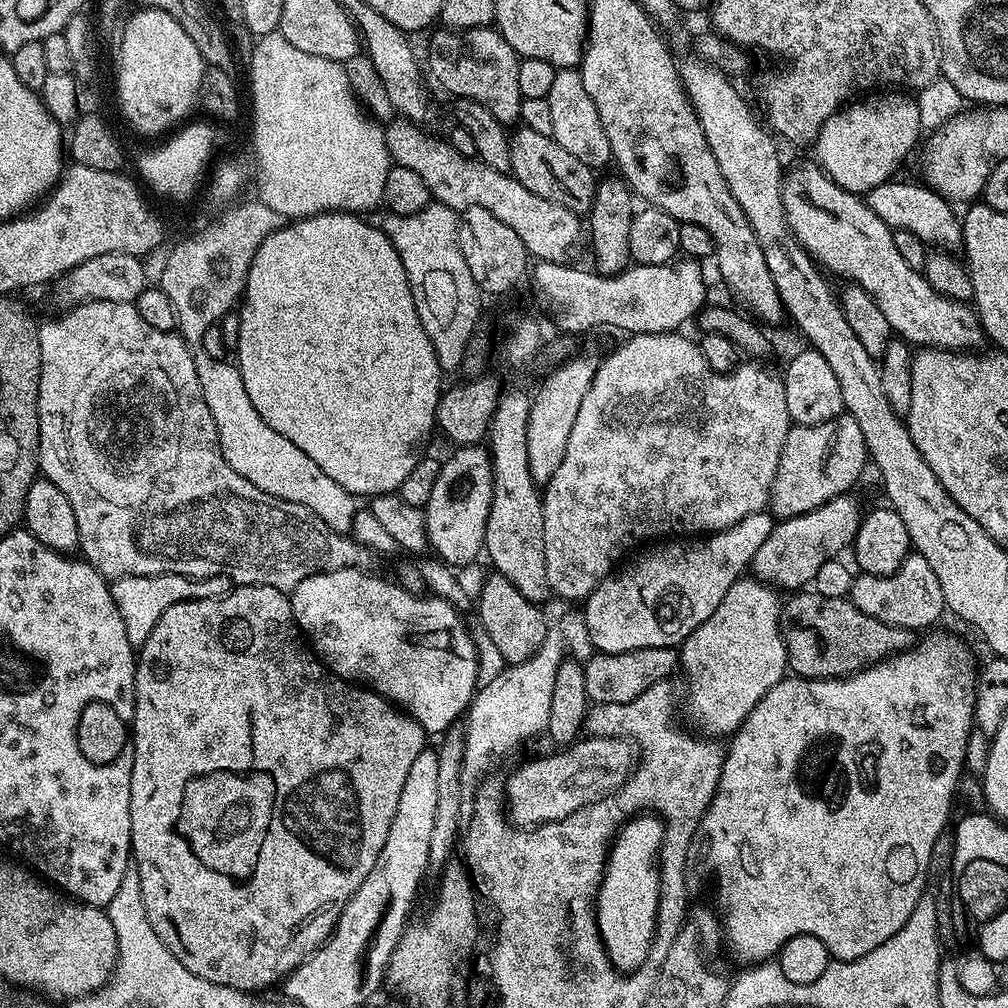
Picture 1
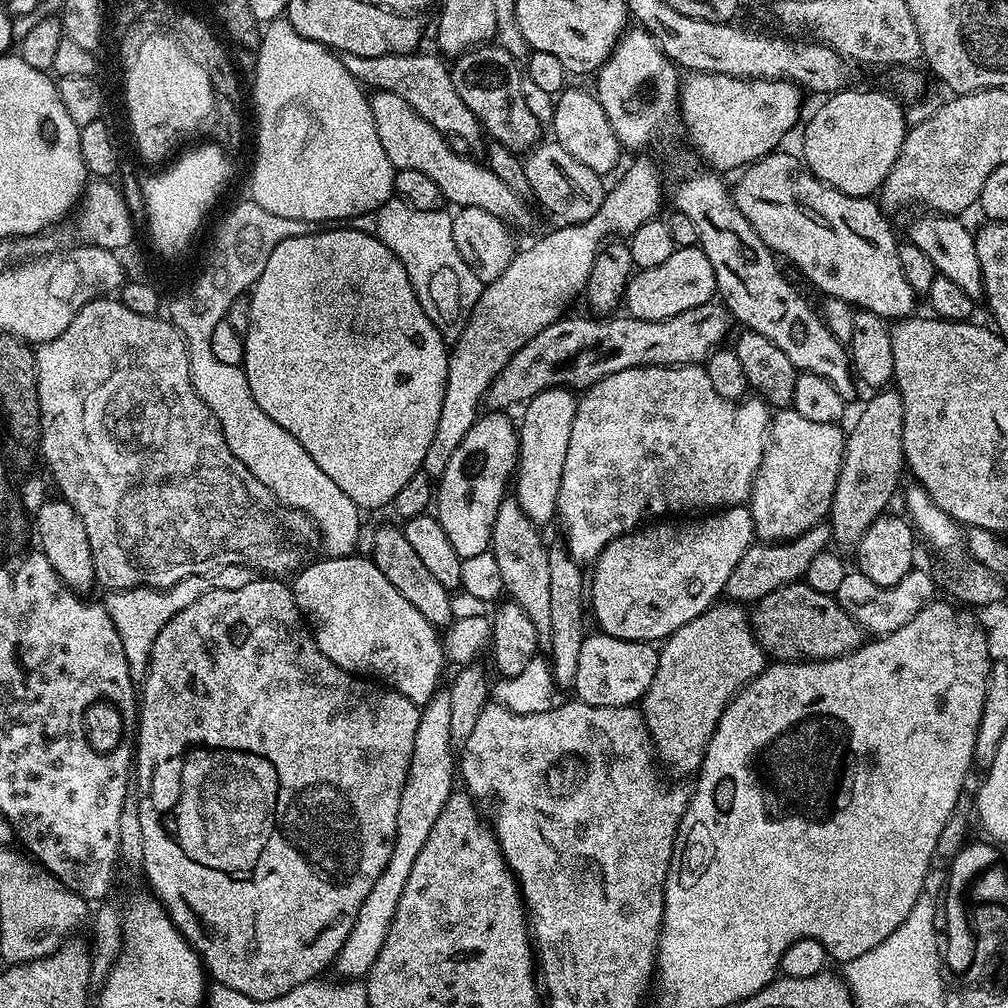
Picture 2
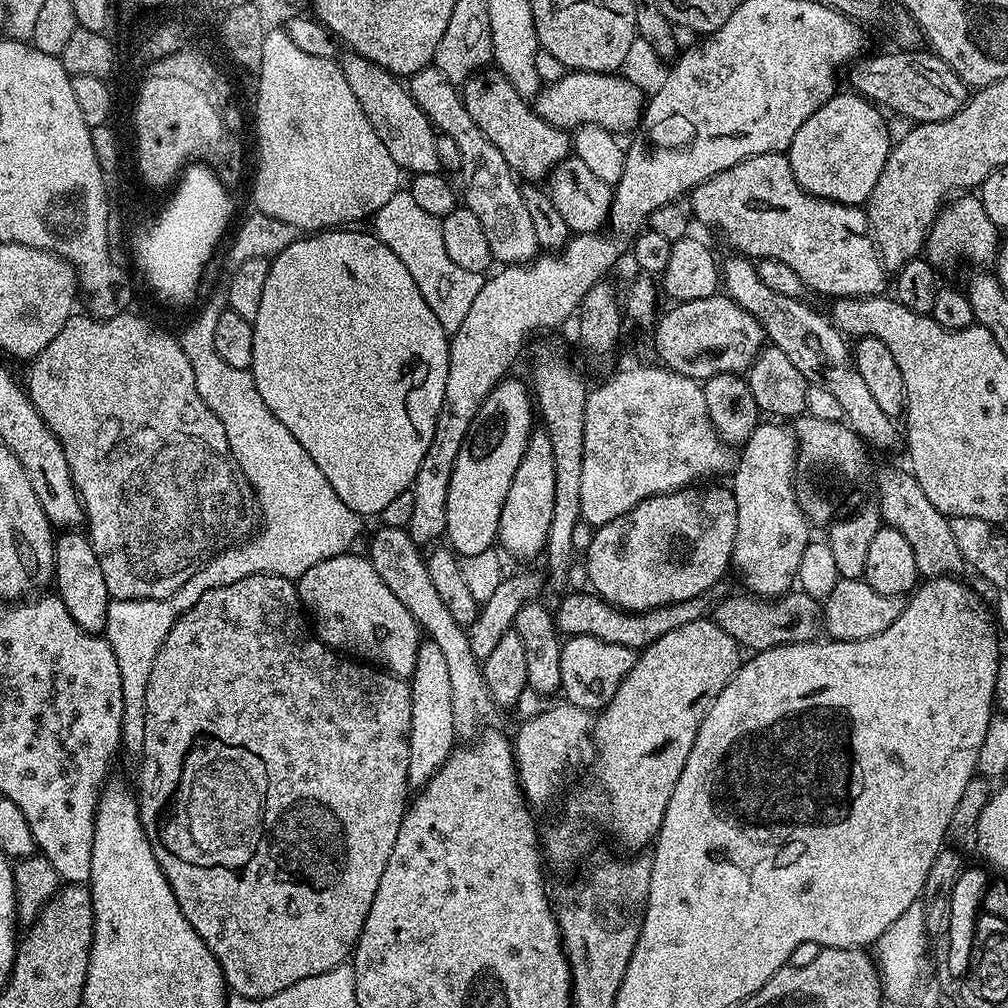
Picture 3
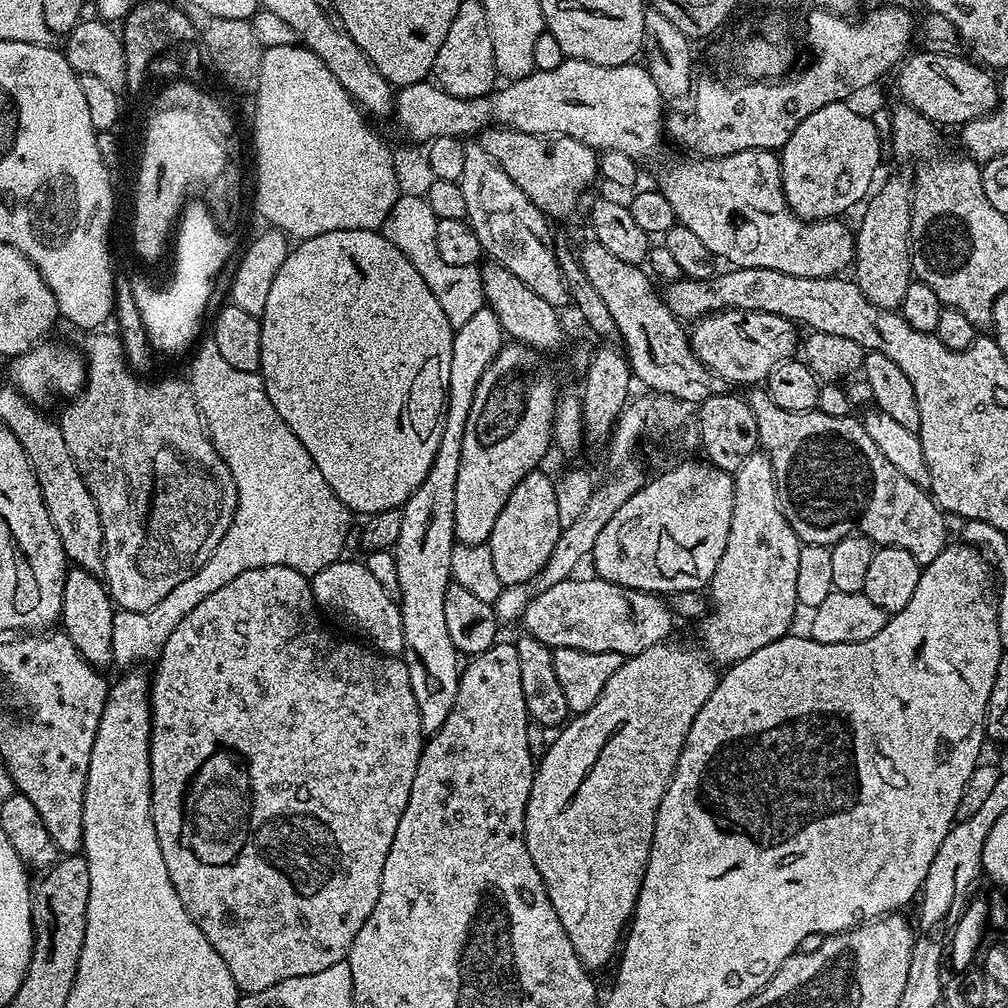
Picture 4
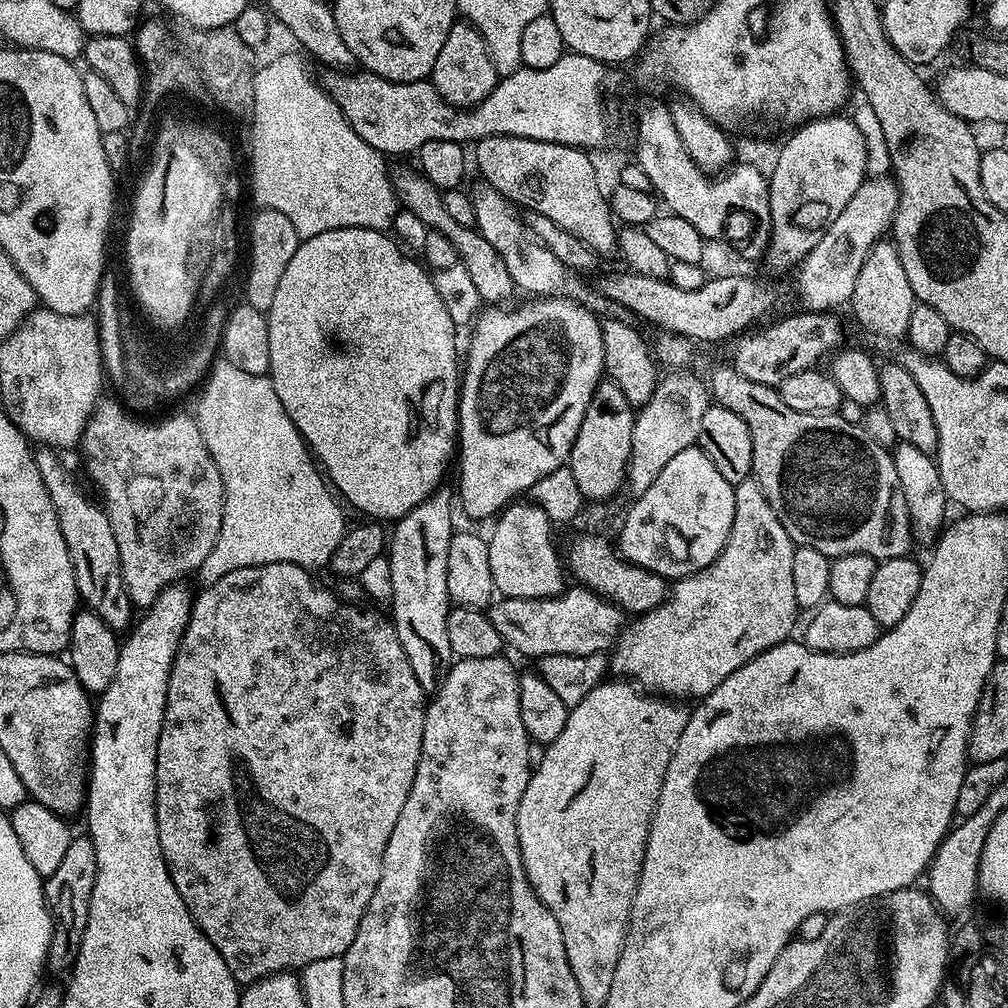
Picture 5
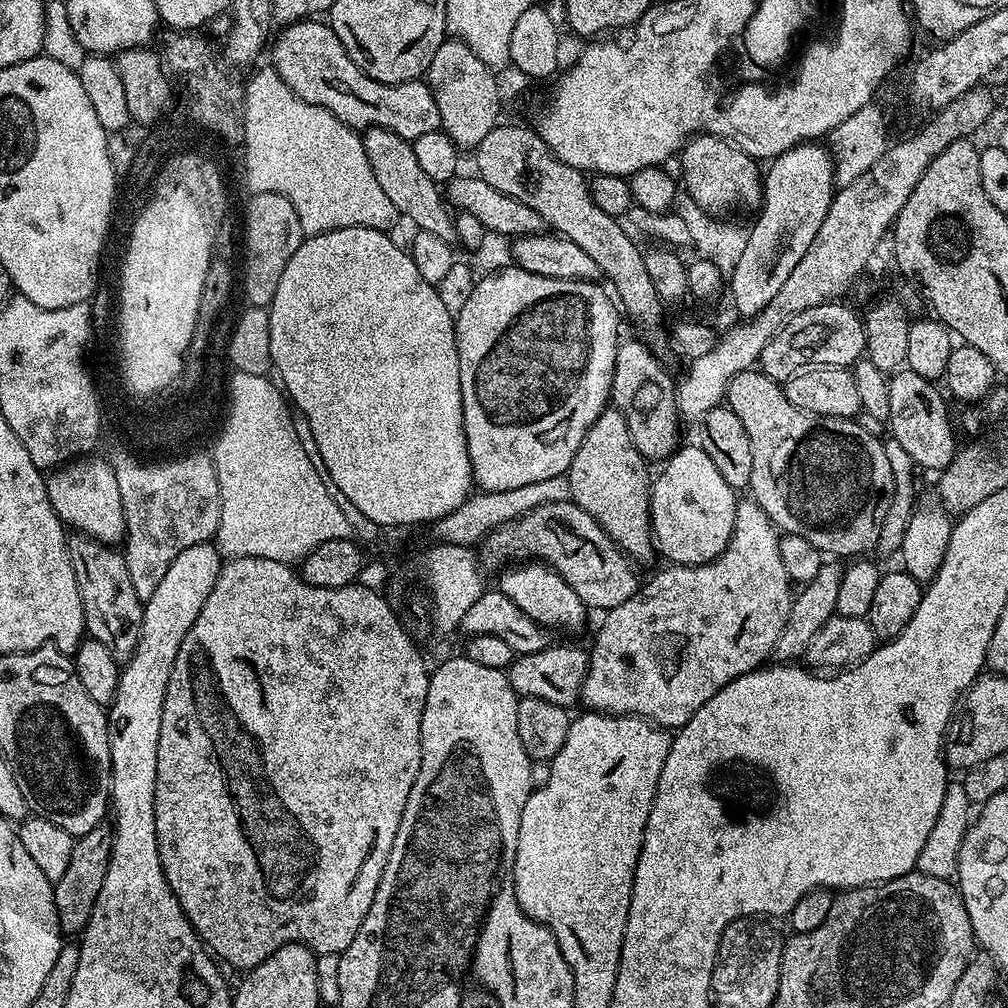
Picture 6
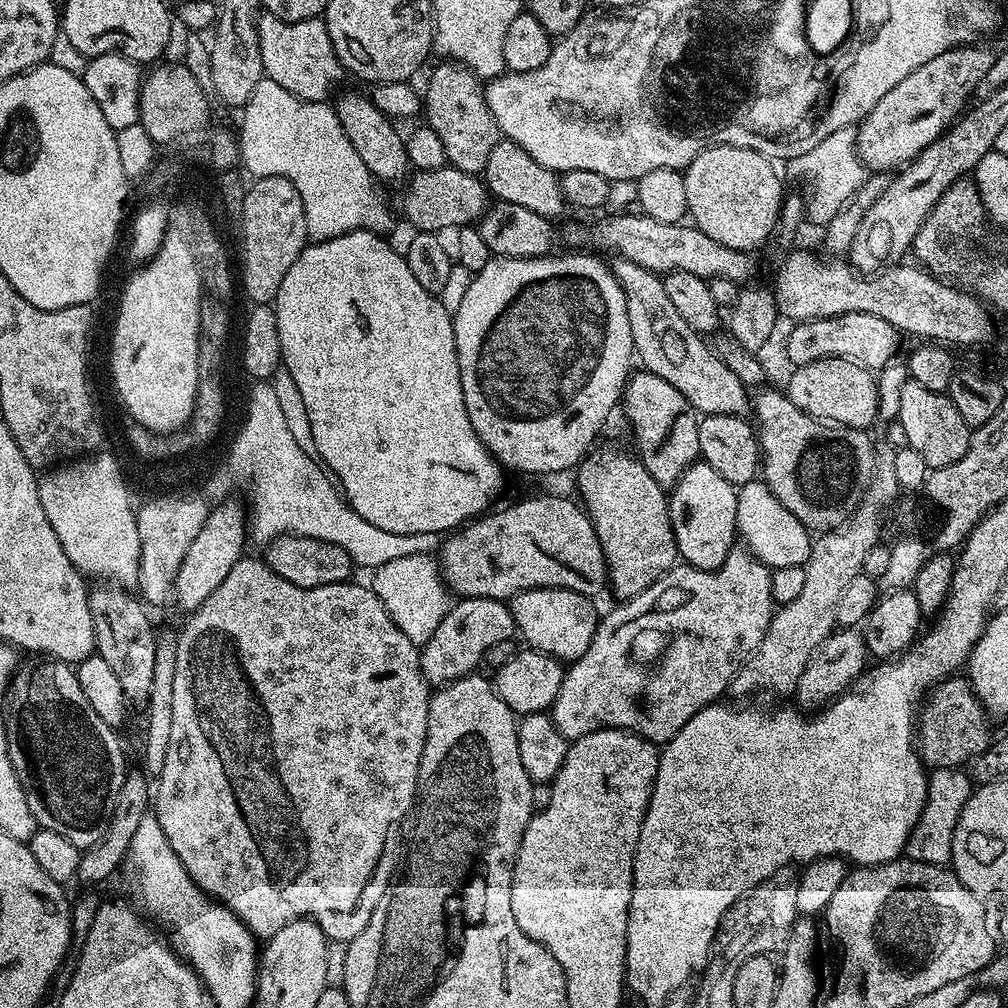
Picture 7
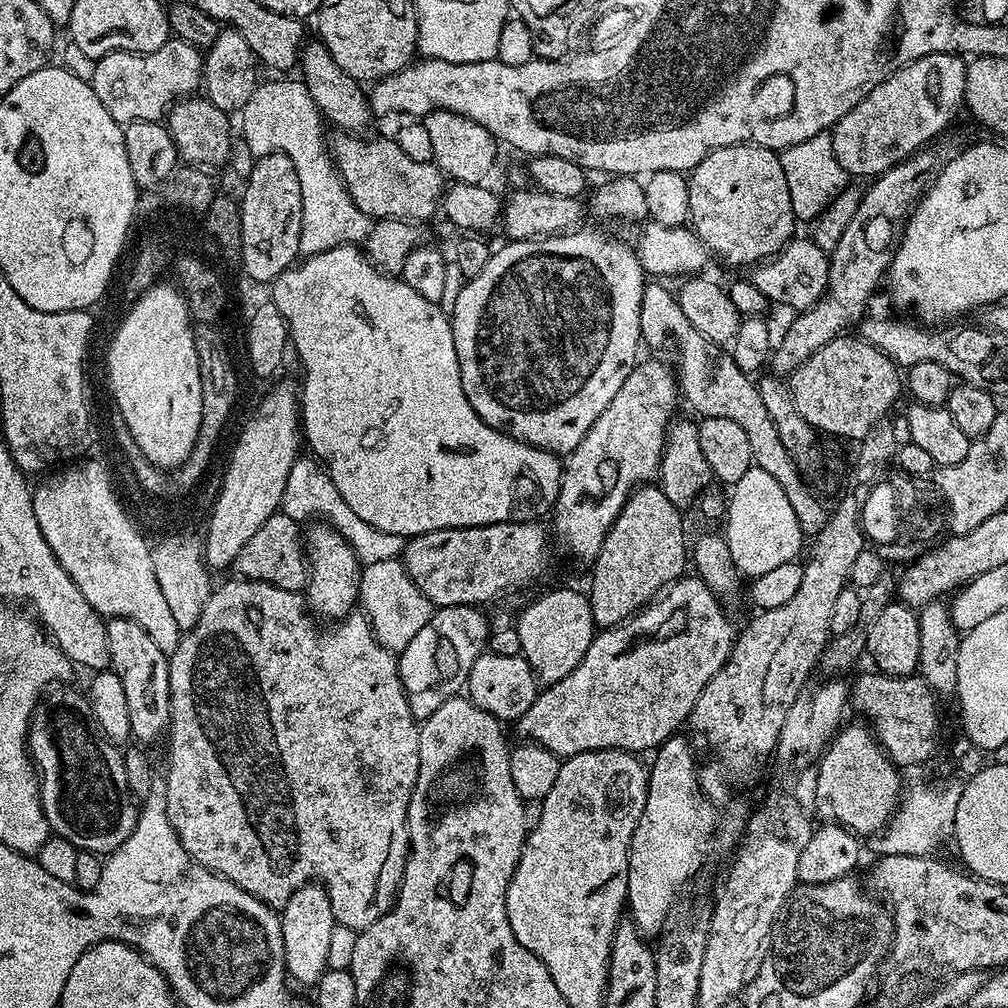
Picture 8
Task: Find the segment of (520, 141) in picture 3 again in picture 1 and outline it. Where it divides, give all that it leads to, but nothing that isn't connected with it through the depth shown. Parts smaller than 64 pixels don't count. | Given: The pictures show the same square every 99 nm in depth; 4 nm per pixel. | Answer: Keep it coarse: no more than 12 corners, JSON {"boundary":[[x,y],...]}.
{"boundary":[[492,26],[433,31],[428,68],[449,97],[520,120],[521,57]]}

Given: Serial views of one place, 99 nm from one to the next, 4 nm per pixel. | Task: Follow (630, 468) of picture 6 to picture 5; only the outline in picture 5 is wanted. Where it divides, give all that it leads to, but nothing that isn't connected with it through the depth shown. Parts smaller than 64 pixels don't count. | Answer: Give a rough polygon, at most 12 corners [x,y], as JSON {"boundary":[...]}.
{"boundary":[[610,378],[586,406],[566,465],[583,499],[625,483],[634,406]]}

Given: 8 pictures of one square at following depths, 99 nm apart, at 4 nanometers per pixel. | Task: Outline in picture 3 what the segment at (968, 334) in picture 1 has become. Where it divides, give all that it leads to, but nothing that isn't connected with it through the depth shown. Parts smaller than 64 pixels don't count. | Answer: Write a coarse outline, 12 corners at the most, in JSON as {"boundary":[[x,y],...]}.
{"boundary":[[783,152],[690,193],[741,256],[827,298],[878,296],[867,211],[812,196]]}

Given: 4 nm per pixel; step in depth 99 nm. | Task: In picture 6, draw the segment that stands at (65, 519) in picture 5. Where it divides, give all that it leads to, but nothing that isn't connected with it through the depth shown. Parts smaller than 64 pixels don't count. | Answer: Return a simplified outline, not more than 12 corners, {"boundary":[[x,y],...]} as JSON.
{"boundary":[[68,536],[87,635],[134,654],[144,606],[123,551]]}

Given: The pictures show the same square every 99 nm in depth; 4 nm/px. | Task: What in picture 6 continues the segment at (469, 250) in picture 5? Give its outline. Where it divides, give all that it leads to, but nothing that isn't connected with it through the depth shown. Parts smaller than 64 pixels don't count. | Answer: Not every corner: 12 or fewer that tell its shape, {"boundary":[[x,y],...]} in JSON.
{"boundary":[[382,127],[362,139],[397,213],[442,242],[458,239],[441,189],[411,141]]}

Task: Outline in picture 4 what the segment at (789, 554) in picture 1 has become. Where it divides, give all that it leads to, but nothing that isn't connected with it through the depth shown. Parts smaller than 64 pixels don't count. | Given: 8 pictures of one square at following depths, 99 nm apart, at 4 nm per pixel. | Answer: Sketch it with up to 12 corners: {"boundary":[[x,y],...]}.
{"boundary":[[569,578],[523,631],[553,650],[637,656],[674,613],[655,592]]}

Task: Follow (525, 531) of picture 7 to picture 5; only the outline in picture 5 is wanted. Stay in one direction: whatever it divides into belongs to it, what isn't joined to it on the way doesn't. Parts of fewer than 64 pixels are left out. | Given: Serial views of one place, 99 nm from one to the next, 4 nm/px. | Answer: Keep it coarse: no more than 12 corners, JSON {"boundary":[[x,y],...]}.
{"boundary":[[580,534],[566,552],[577,585],[649,612],[670,584],[629,564],[600,534]]}

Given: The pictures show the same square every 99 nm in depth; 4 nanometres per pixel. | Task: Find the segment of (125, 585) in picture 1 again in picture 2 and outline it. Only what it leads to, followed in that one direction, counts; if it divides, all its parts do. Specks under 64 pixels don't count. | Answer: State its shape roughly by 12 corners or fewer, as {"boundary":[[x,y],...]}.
{"boundary":[[222,566],[169,588],[122,588],[102,603],[133,681],[162,626],[210,589],[238,590],[253,569]]}

